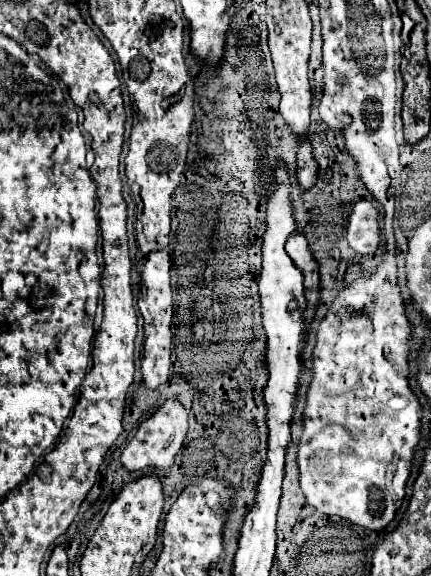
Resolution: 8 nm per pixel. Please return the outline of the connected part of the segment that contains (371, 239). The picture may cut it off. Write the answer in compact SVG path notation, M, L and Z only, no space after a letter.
M358 201L348 219L348 245L356 253L376 253L380 247L380 229L378 229L378 209L372 201Z

